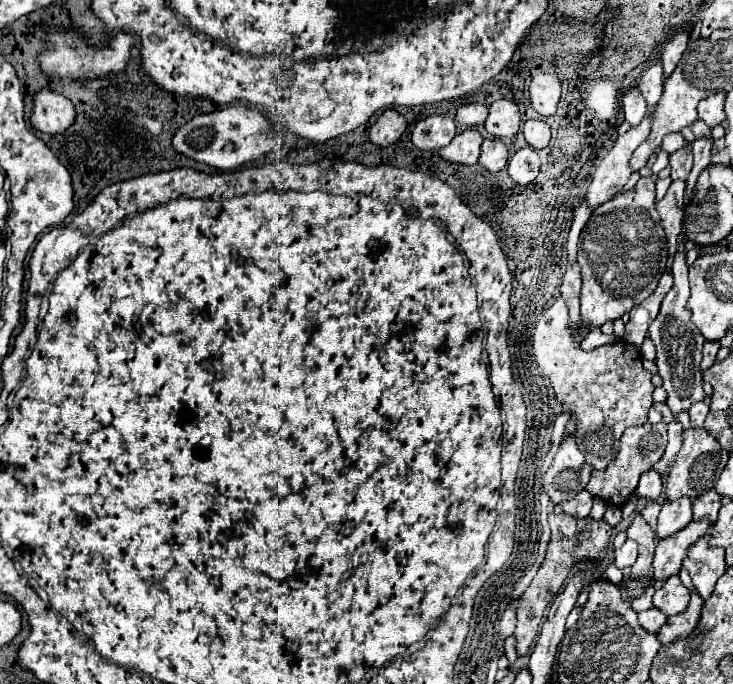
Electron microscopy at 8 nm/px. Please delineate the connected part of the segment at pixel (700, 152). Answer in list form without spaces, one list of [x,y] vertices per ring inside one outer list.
[[[698,137],[692,141],[692,155],[694,155],[694,167],[686,179],[686,197],[690,199],[692,197],[692,191],[694,191],[694,185],[696,185],[696,179],[698,175],[702,173],[704,167],[710,165],[710,159],[712,159],[712,137]]]

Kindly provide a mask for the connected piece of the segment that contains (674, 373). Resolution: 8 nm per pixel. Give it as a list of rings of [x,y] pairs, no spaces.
[[[680,235],[680,243],[678,243],[678,253],[674,257],[672,263],[672,275],[674,275],[674,285],[670,289],[670,293],[664,297],[662,307],[658,317],[652,321],[648,335],[656,345],[656,367],[664,379],[664,389],[668,393],[668,407],[674,415],[674,421],[668,423],[668,447],[664,457],[656,463],[656,471],[664,477],[670,463],[674,461],[676,453],[680,451],[682,445],[682,423],[678,421],[678,415],[682,411],[688,411],[692,407],[692,403],[702,401],[704,399],[704,389],[702,389],[702,373],[700,373],[700,359],[702,359],[702,345],[704,345],[704,337],[700,335],[700,331],[692,325],[690,321],[690,311],[686,309],[688,297],[690,297],[690,287],[688,287],[688,265],[684,259],[684,235]]]

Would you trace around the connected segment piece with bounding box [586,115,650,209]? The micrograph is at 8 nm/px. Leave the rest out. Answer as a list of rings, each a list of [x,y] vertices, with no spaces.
[[[650,115],[642,119],[640,125],[630,127],[624,135],[620,135],[614,143],[614,147],[608,151],[608,155],[600,161],[596,167],[594,179],[586,193],[586,203],[590,209],[596,209],[598,205],[610,201],[628,181],[632,175],[632,169],[628,167],[628,161],[634,153],[634,149],[646,141],[650,133]]]

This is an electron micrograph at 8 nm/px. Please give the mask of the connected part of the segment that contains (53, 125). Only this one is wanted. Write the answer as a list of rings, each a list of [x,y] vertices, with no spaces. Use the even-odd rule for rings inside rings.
[[[50,87],[40,89],[32,101],[30,123],[34,129],[56,135],[66,131],[74,121],[74,105],[68,97],[52,91]]]

